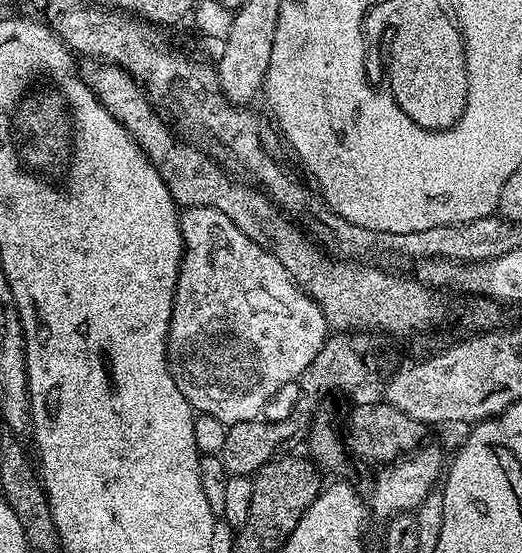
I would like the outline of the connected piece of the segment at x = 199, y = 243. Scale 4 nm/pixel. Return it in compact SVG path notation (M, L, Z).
M188 207L182 213L179 225L183 235L183 261L179 267L175 301L167 331L167 365L173 374L173 382L177 382L177 390L185 394L185 398L196 413L217 418L222 424L228 426L246 420L260 419L264 415L263 407L266 406L267 400L273 399L278 394L279 388L285 387L290 380L291 383L298 381L305 366L309 366L309 362L317 358L321 346L329 335L328 322L323 317L323 311L317 306L317 302L300 288L299 283L287 273L285 266L281 266L281 262L277 262L277 258L273 258L269 250L257 246L257 242L253 242L253 238L243 233L228 216L221 214L221 210Z

